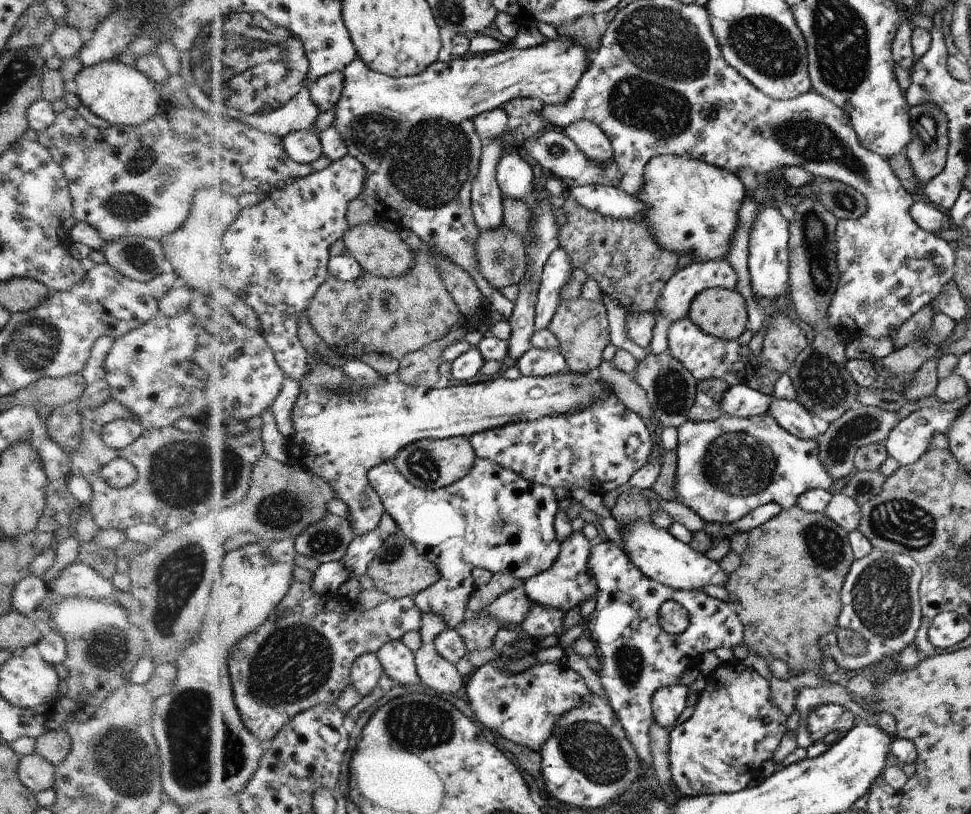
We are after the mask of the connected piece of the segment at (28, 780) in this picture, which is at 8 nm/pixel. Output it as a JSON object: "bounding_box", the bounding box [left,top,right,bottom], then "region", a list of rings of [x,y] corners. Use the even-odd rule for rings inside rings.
{"bounding_box":[17,752,55,796],"region":[[[33,752],[21,757],[17,772],[20,782],[36,796],[52,787],[55,766]]]}

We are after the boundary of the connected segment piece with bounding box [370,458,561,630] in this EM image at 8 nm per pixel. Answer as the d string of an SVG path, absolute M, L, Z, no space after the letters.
M477 458L471 471L463 479L440 490L418 488L393 461L380 464L371 470L372 485L382 496L387 512L393 517L400 532L404 533L419 551L438 564L442 578L430 588L422 591L415 599L424 614L440 614L450 624L450 628L459 630L464 615L469 610L467 604L474 594L476 585L472 571L482 568L496 573L508 574L525 581L548 568L559 558L560 542L554 532L554 518L558 512L558 500L549 486L540 486L526 477L516 474L496 464L494 460Z

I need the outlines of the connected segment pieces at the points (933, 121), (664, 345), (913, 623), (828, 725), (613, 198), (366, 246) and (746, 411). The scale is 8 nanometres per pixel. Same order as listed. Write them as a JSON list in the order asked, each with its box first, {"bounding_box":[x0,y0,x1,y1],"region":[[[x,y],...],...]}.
[{"bounding_box":[904,102,950,187],"region":[[[934,102],[910,107],[911,131],[914,135],[904,152],[913,168],[916,180],[921,182],[922,187],[944,170],[947,161],[947,150],[949,148],[950,125],[948,124],[947,113],[944,110],[940,110]]]},{"bounding_box":[649,260,739,354],"region":[[[704,260],[704,262],[694,262],[684,266],[684,268],[677,270],[674,278],[666,284],[662,295],[658,300],[658,307],[653,313],[656,319],[652,332],[652,340],[649,350],[654,354],[660,354],[670,347],[669,333],[673,325],[679,320],[688,319],[690,314],[691,304],[694,302],[696,295],[702,291],[710,288],[723,288],[736,290],[739,287],[739,274],[730,262],[724,260]]]},{"bounding_box":[819,548,928,671],"region":[[[873,548],[864,558],[856,559],[842,592],[843,612],[839,616],[838,626],[850,628],[868,642],[868,648],[862,656],[846,656],[840,650],[836,632],[830,631],[819,644],[824,654],[830,654],[837,661],[841,671],[864,669],[884,658],[897,659],[900,652],[915,642],[915,636],[922,629],[923,608],[919,598],[919,587],[924,580],[928,566],[912,560],[911,556]]]},{"bounding_box":[806,704,854,742],"region":[[[822,704],[810,710],[806,716],[806,730],[812,742],[822,742],[830,732],[847,733],[854,727],[854,714],[846,707],[836,704]]]},{"bounding_box":[566,184,646,219],"region":[[[595,184],[572,187],[566,191],[566,194],[574,198],[580,206],[584,206],[592,212],[598,212],[606,218],[630,219],[646,210],[642,200],[638,200],[636,196],[632,198],[618,186]]]},{"bounding_box":[344,222,417,278],"region":[[[368,222],[368,224],[351,226],[344,236],[344,241],[348,252],[362,263],[365,272],[376,274],[376,276],[396,278],[406,276],[416,266],[417,262],[413,247],[408,245],[399,233],[399,230],[386,230],[377,222]]]},{"bounding_box":[719,384,771,418],"region":[[[747,384],[731,386],[719,401],[723,414],[738,416],[738,418],[766,415],[771,407],[771,402],[771,395],[758,392]]]}]

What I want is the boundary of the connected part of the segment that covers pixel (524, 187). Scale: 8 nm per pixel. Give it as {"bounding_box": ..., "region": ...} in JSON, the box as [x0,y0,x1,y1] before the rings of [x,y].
{"bounding_box":[496,150,534,201],"region":[[[516,150],[500,158],[496,176],[504,198],[523,201],[532,192],[534,172],[528,166],[528,162],[520,154],[516,154]]]}

